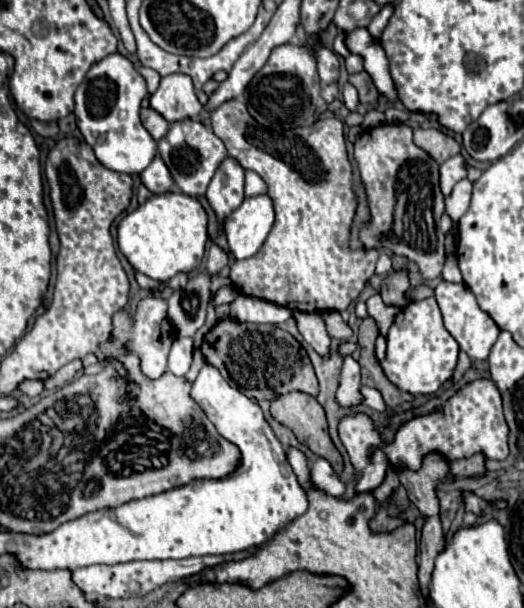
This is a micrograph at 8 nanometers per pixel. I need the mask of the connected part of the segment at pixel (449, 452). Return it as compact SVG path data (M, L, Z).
M490 377L466 383L442 405L442 409L404 421L394 433L392 441L386 441L376 429L374 421L364 413L344 415L338 423L338 435L358 475L356 493L372 493L376 487L380 487L388 469L418 471L428 453L440 453L448 461L472 457L476 453L484 453L488 459L508 457L508 425L502 415L500 391Z

